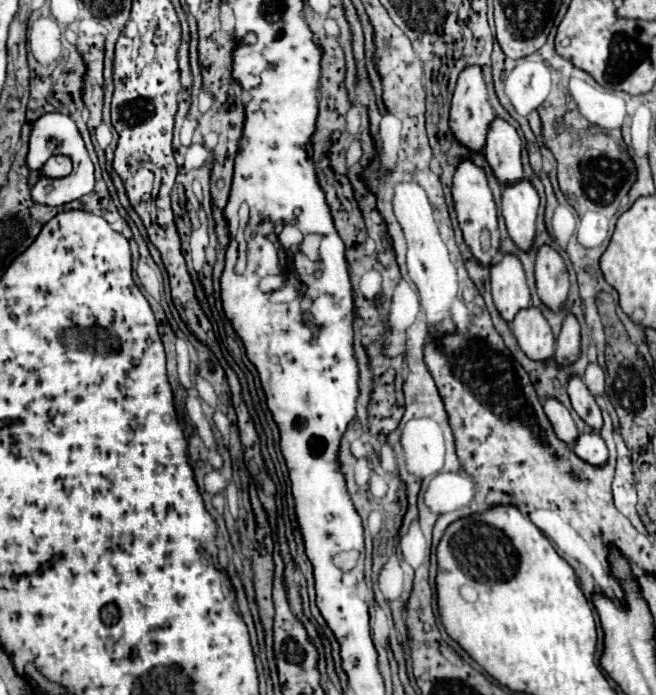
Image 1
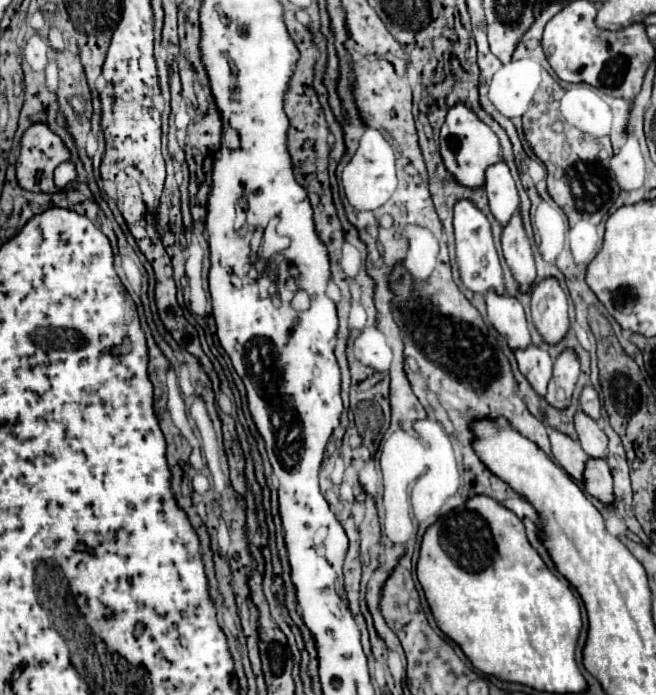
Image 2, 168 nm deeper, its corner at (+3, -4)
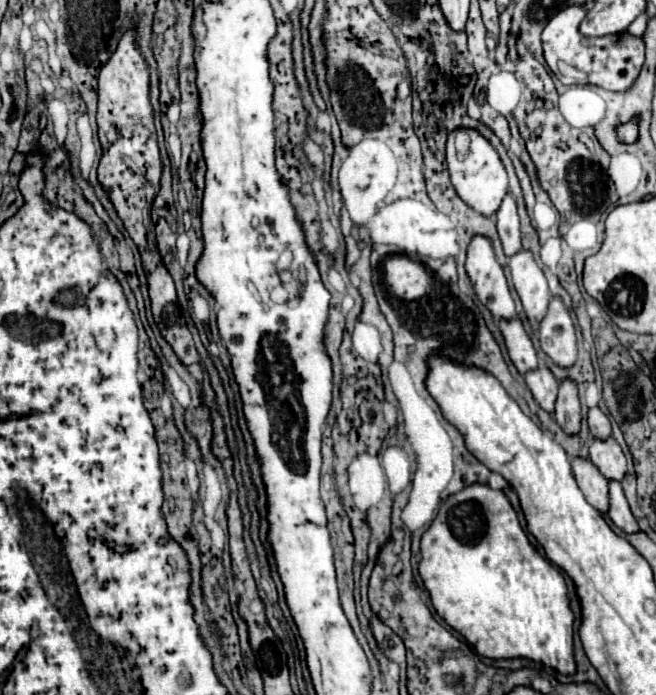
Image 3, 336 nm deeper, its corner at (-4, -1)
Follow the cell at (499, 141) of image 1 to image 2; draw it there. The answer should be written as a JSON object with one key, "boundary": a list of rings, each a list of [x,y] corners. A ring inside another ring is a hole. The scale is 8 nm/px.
{"boundary":[[[501,158],[499,162],[491,164],[485,172],[485,192],[489,198],[491,212],[499,220],[501,226],[507,224],[511,214],[519,208],[519,194],[515,188],[515,180],[509,172],[509,166]]]}

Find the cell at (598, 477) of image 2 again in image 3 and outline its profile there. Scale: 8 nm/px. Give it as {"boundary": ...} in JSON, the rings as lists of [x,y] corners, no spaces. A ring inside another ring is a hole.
{"boundary":[[[610,481],[610,511],[608,511],[608,517],[624,533],[638,533],[640,531],[636,519],[630,513],[630,507],[628,507],[628,501],[622,493],[622,487],[616,481]]]}

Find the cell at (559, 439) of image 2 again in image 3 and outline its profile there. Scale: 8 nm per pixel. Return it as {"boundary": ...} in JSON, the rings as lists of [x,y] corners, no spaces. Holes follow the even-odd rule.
{"boundary":[[[574,457],[572,459],[572,471],[578,481],[578,487],[582,489],[586,501],[598,509],[600,513],[608,513],[610,509],[610,495],[608,495],[608,481],[594,469],[590,459]]]}

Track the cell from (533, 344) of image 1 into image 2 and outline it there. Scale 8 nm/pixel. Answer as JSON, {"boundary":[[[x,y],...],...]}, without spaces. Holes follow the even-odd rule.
{"boundary":[[[531,344],[523,350],[515,350],[515,358],[517,358],[519,370],[529,380],[529,384],[535,388],[535,392],[545,394],[547,382],[551,378],[551,366],[553,366],[549,352]]]}

